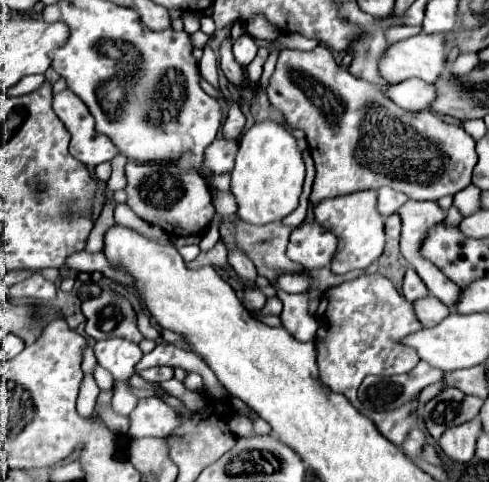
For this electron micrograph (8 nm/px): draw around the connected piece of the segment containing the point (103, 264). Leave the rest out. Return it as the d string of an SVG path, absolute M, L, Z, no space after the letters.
M87 251L73 253L73 255L69 255L69 261L65 261L65 267L69 271L75 271L75 273L81 273L81 271L85 271L85 273L101 271L109 279L115 279L115 281L119 281L123 285L131 285L131 279L125 273L113 269L103 253L95 253L95 255L87 253Z

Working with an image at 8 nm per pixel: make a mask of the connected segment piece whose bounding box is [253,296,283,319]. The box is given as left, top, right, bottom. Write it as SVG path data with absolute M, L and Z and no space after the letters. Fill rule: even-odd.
M273 296L267 299L267 302L263 309L259 309L259 311L255 311L255 319L261 319L263 315L276 314L280 315L283 308L283 304L281 300L277 296Z

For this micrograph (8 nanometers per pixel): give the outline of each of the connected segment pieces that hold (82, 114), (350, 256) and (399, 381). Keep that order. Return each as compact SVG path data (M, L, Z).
M63 89L53 95L53 111L71 133L69 153L87 167L95 167L103 161L111 161L119 155L109 137L95 133L95 123L85 103L71 91Z
M357 191L351 195L341 195L331 201L321 201L313 213L315 221L321 223L327 231L331 231L339 245L335 257L331 261L333 273L347 273L353 269L367 269L373 261L377 261L383 253L385 233L383 233L383 217L375 209L377 193L375 191Z
M419 361L419 365L397 377L367 377L359 387L359 401L365 409L397 409L421 393L427 385L441 381L443 371Z

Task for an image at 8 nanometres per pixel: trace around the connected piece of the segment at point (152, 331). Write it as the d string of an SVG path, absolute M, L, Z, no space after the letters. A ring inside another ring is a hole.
M143 311L141 313L141 317L139 317L139 331L147 337L147 339L159 339L159 329L151 323L151 319L149 319L149 315Z

